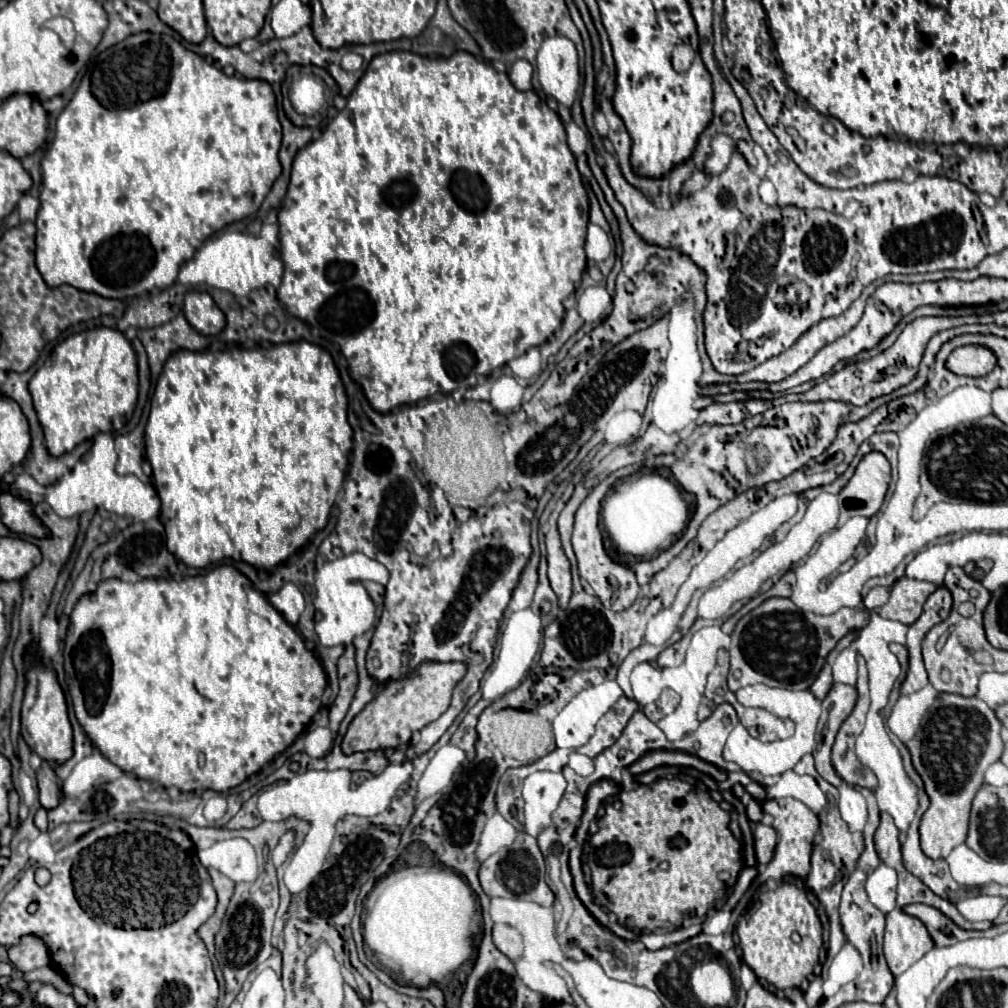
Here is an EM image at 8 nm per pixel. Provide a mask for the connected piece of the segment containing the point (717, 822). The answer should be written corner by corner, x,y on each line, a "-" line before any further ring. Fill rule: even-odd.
661,778
653,784
639,784
639,788
631,790
631,792
619,792
615,796
615,802
609,800
607,806
605,806
605,816
599,820
599,832
591,836
589,844
591,844
591,850
587,854
587,864
591,868
591,886
593,890
597,892
603,892
609,900
607,904
607,910
617,914
617,920
621,926
627,926
627,928
639,928
639,930
655,930
655,928
677,928
683,924
685,916
699,916
703,918
707,914
707,910
713,906
715,900
719,898
725,898
727,896
727,882
723,882
719,878
721,872
727,872
727,878
737,878
739,870
743,868
743,862
741,862
741,846
739,842
733,838
733,834
729,832
727,828
729,824
729,814
725,810
719,808
719,804
715,800
711,800
709,792
705,790
697,790
693,788
691,784
687,782
679,782
679,780
667,780
667,778

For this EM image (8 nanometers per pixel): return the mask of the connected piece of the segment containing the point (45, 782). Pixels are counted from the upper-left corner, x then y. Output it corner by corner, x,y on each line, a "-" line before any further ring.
43,762
41,768
37,770
37,782
39,782
41,806
45,810
55,808
61,800
61,788
59,788
59,782
57,782
57,776
55,776
53,768
47,762

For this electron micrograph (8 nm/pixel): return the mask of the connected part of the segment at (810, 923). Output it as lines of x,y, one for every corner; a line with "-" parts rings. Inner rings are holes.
779,884
775,892
761,892
757,901
750,906
745,916
737,924
739,946
743,950
743,960
755,972
757,978
767,980
777,988
799,986
807,974
813,972
813,966
819,960
819,950
823,946
821,922
817,910
807,900
803,888
795,884
-
797,932
801,942
795,944
791,934

